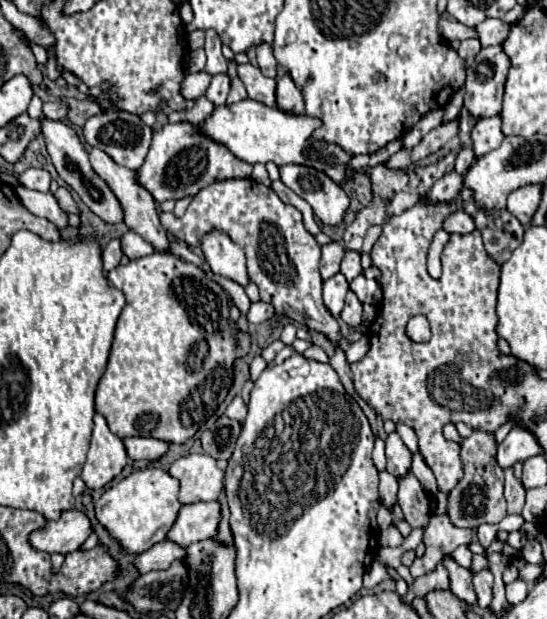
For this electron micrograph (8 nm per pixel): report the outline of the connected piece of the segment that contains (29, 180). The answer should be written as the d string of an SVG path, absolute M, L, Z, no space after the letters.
M28 169L22 175L18 175L18 179L28 189L42 191L42 193L50 191L50 181L52 179L50 179L50 173L46 169Z

